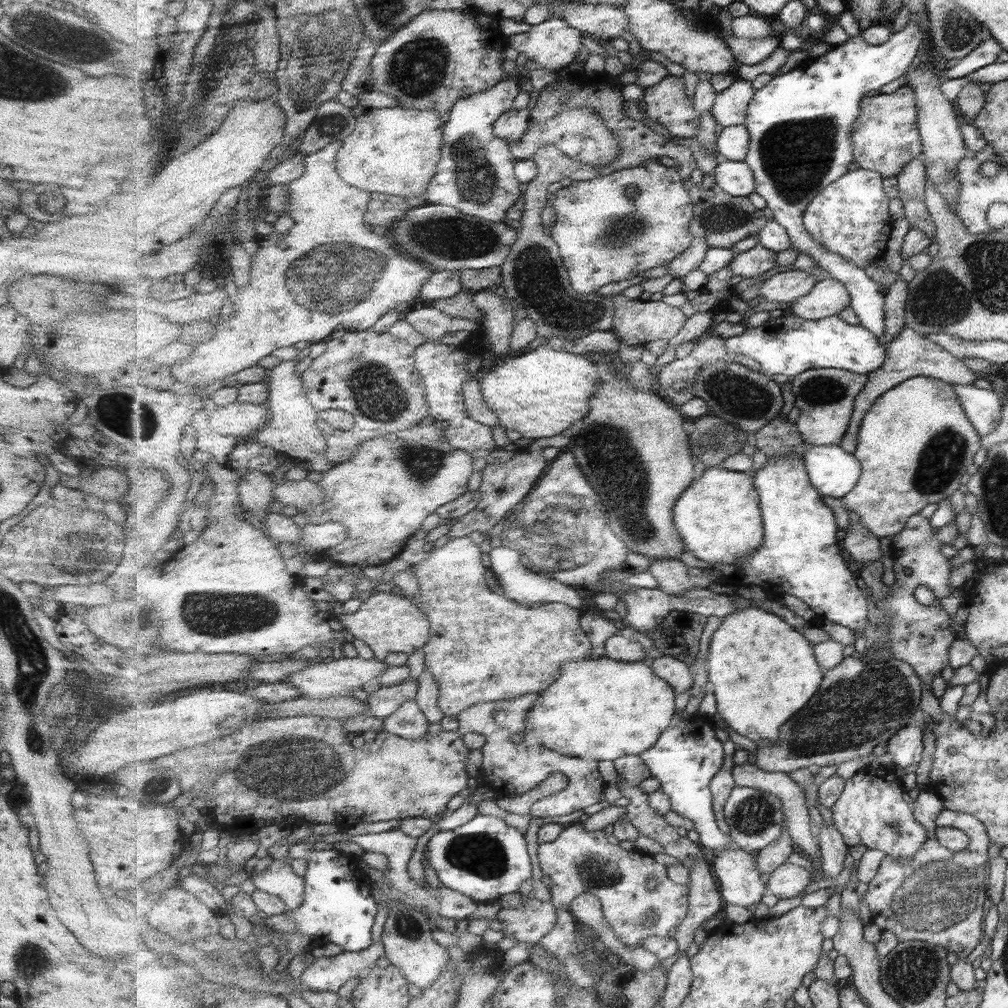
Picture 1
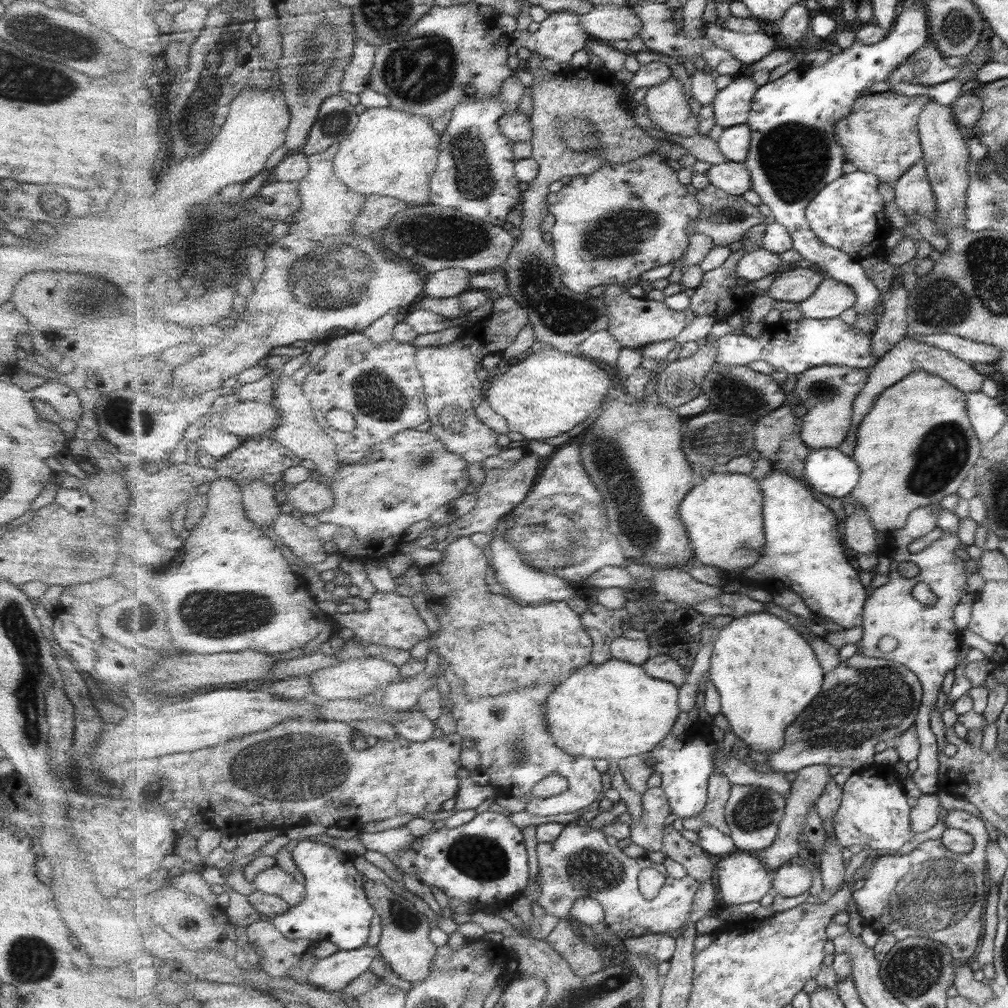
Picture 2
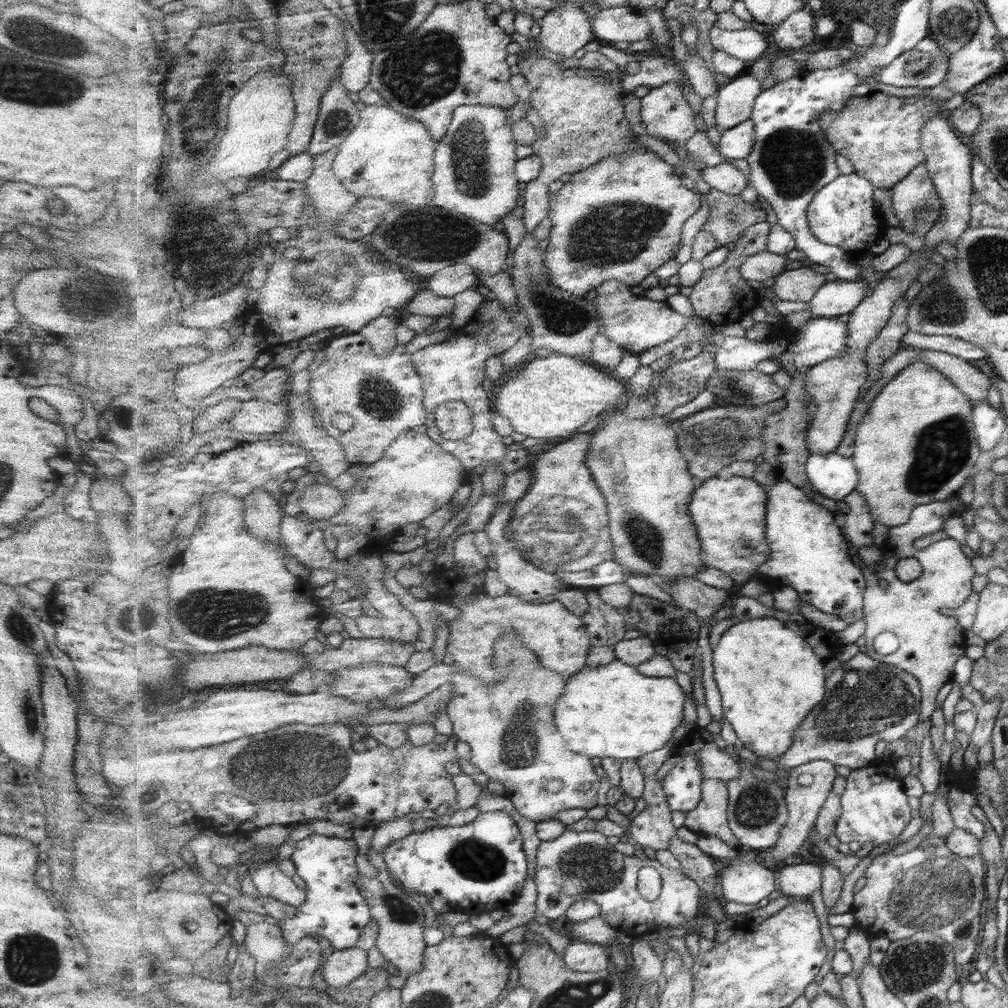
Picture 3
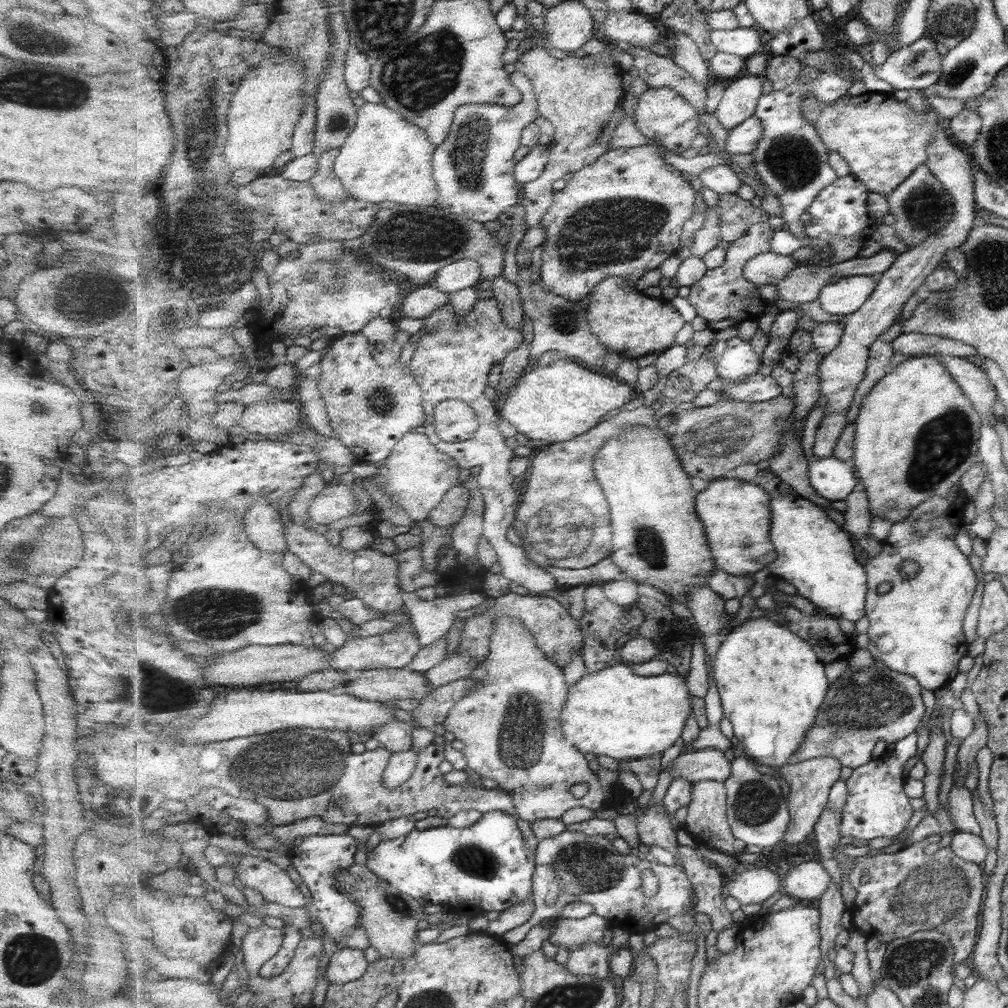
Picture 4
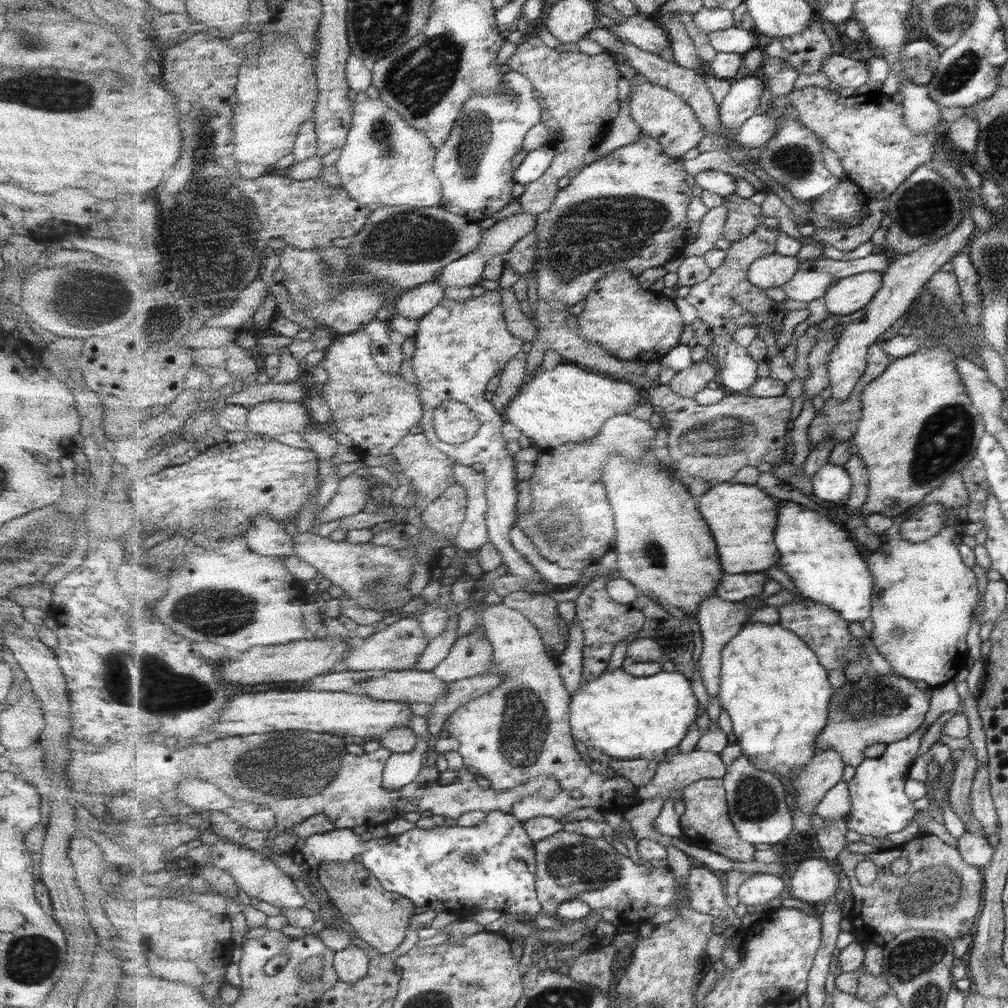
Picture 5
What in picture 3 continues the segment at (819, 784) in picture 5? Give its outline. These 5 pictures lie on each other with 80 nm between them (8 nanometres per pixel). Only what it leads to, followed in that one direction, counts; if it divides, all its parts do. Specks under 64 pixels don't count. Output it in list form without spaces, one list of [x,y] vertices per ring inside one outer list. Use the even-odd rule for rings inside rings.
[[[817,760],[803,766],[797,766],[797,768],[785,770],[789,774],[786,802],[790,815],[788,824],[782,828],[780,840],[769,853],[769,857],[773,858],[775,864],[785,860],[785,858],[791,858],[795,852],[799,852],[799,846],[803,846],[805,840],[809,838],[809,832],[816,826],[823,805],[833,791],[834,783],[837,779],[836,769],[837,765],[827,762],[827,760]]]

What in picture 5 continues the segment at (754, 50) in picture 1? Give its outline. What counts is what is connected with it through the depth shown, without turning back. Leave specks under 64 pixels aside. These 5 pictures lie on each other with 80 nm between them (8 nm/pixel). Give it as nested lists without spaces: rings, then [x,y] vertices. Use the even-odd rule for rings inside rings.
[[[731,27],[727,30],[720,30],[709,33],[709,40],[715,49],[721,53],[748,53],[751,49],[758,48],[757,33],[743,28]]]

